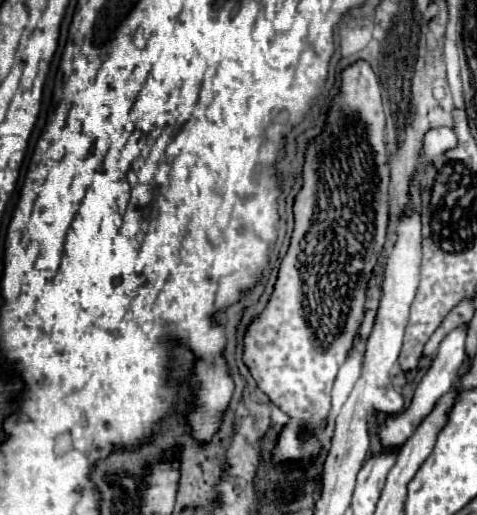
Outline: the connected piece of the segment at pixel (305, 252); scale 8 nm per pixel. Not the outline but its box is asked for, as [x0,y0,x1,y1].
[244,61,388,465]

